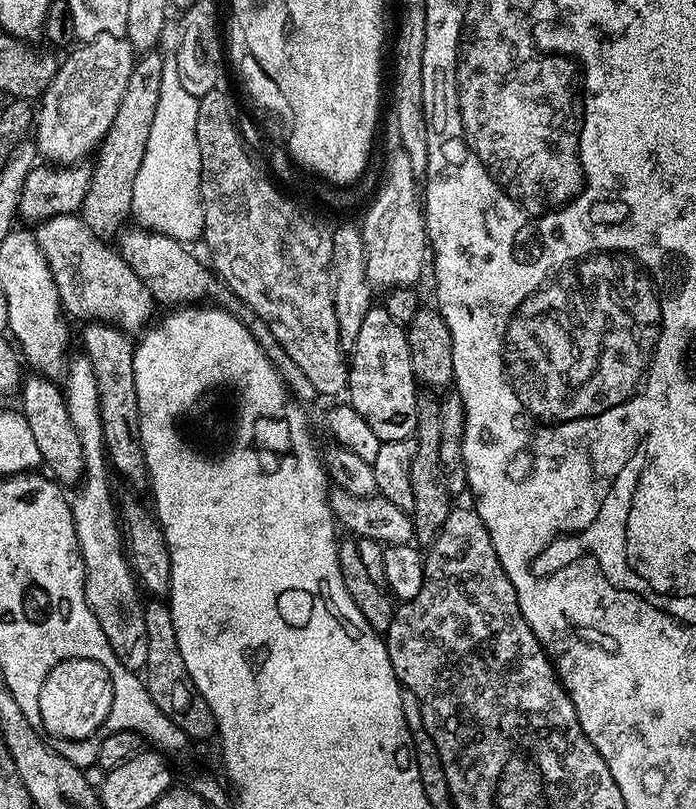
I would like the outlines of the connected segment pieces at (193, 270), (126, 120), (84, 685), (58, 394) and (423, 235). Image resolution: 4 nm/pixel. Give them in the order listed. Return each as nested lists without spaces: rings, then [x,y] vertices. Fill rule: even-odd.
[[[139,226],[121,231],[119,240],[120,257],[130,266],[130,270],[134,270],[136,277],[147,286],[157,305],[196,306],[201,302],[215,302],[219,307],[227,308],[233,314],[241,311],[240,300],[226,290],[220,277],[205,261],[204,265],[194,253],[187,252],[189,249],[183,243]]]
[[[158,51],[145,52],[135,57],[130,70],[130,82],[126,82],[122,102],[118,102],[118,114],[114,114],[114,122],[110,122],[110,130],[104,135],[104,141],[100,143],[95,153],[96,164],[94,163],[92,168],[92,181],[86,190],[82,219],[84,225],[95,236],[109,238],[108,236],[113,235],[112,237],[115,237],[129,223],[134,180],[138,175],[139,166],[142,165],[154,114],[157,113],[161,80],[162,58]]]
[[[92,659],[60,660],[48,672],[39,691],[39,712],[48,736],[81,740],[99,731],[108,720],[115,688],[108,668]]]
[[[43,374],[28,375],[23,377],[18,389],[18,397],[20,396],[18,411],[24,415],[26,422],[30,425],[30,431],[34,442],[38,445],[38,454],[43,467],[45,469],[48,467],[49,470],[47,469],[47,471],[50,473],[51,479],[61,485],[79,485],[84,475],[82,444],[78,442],[78,434],[75,433],[74,426],[70,422],[70,416],[64,401],[64,393],[53,379]]]
[[[396,150],[389,158],[388,173],[382,176],[367,208],[362,231],[368,281],[376,290],[413,287],[415,280],[426,272],[430,245],[428,232],[424,229],[424,209],[418,191],[418,177],[410,166],[410,158],[406,158],[402,150]]]

